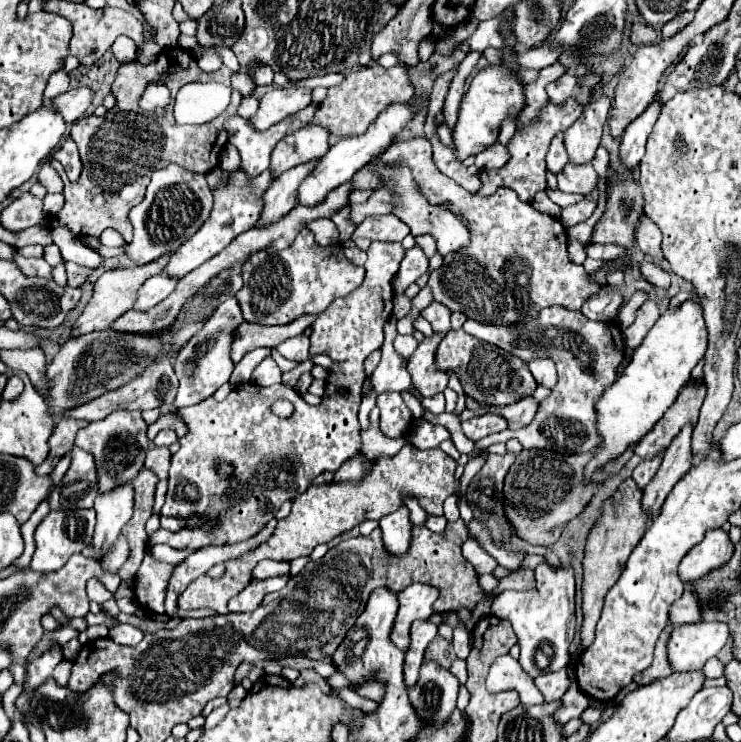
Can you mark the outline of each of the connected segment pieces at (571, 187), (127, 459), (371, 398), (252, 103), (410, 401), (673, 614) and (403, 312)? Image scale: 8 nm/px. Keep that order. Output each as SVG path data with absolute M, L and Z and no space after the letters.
M568 163L556 177L558 177L558 189L564 193L588 195L598 183L598 175L590 163L588 165Z
M130 411L130 413L112 413L110 417L88 423L84 429L78 431L76 447L92 453L98 465L100 493L108 493L110 489L116 489L118 485L132 481L138 475L138 471L144 467L144 459L150 449L150 439L146 435L146 429L148 423L142 419L140 411Z
M368 381L364 383L362 393L364 393L364 395L362 395L362 405L360 405L360 413L358 413L358 417L360 417L360 425L362 425L362 429L368 429L368 427L370 427L370 419L368 419L368 415L370 415L370 411L372 411L374 405L376 405L376 395L368 391Z
M254 96L244 97L238 108L238 114L241 117L248 119L257 112L258 107L259 101Z
M408 392L401 393L401 396L408 408L411 410L413 418L422 419L424 415L424 409L421 403L418 401L418 399L413 397Z
M686 589L684 595L670 607L670 623L684 625L684 623L696 623L696 621L702 621L700 597L692 589Z
M404 294L402 295L394 295L393 297L393 311L392 315L397 319L401 319L405 317L411 309L411 300L406 297Z

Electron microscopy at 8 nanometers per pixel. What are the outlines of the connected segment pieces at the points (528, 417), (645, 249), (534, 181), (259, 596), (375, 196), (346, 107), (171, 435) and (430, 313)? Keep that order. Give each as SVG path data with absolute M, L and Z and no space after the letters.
M526 397L514 405L506 405L506 407L498 409L498 413L508 421L508 429L512 429L512 431L528 425L534 419L536 411L538 411L538 403L532 397Z
M642 217L642 223L636 231L636 243L638 243L638 249L644 253L644 255L650 255L654 259L664 259L662 257L662 233L657 225L654 225L648 217Z
M568 99L562 107L556 107L556 105L550 103L528 129L516 131L516 135L508 143L510 161L504 167L480 171L480 183L482 185L480 185L480 189L476 193L478 195L494 195L498 187L506 185L506 187L514 189L522 201L532 203L534 201L534 195L538 191L546 189L546 153L548 153L550 141L554 139L554 135L558 131L566 131L582 115L582 109L584 107L578 105L578 101L574 101L574 99Z
M290 575L268 577L268 579L252 579L236 597L228 602L228 610L233 613L252 612L264 599L264 595L272 591L280 591L288 583Z
M374 189L372 195L368 197L366 203L358 205L358 203L352 203L352 211L350 211L350 217L352 221L358 225L364 221L364 217L370 217L370 215L390 215L394 211L394 193L390 193L390 189Z
M372 63L360 71L346 73L346 79L340 85L328 89L326 99L318 107L314 123L328 127L330 133L334 135L344 135L344 137L360 135L366 131L376 113L386 109L390 103L407 103L412 95L414 95L414 85L404 65L394 65L390 69L384 69L378 63Z
M166 429L166 431L160 431L160 433L156 435L154 445L158 445L158 447L170 447L170 445L172 445L172 443L176 443L176 441L180 441L180 439L178 439L178 435L176 435L174 431Z
M432 301L432 305L422 311L422 317L432 325L432 329L436 333L448 333L452 329L450 327L450 309L446 309L442 303Z

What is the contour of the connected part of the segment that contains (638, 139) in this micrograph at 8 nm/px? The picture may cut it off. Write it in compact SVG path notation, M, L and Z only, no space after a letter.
M658 97L646 107L646 111L630 123L622 135L622 145L620 145L620 159L624 165L630 169L640 163L640 159L646 153L646 137L650 135L650 129L654 127L654 121L658 119L658 113L662 109L662 103Z

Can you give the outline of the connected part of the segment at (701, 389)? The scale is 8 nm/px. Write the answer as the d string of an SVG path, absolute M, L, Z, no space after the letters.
M704 383L683 387L674 404L636 447L636 455L642 459L652 459L658 451L666 449L670 441L684 425L696 425L699 411L706 395Z

